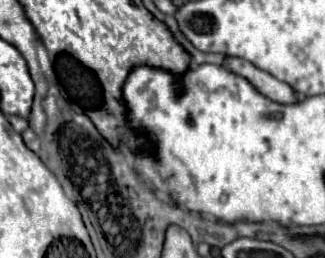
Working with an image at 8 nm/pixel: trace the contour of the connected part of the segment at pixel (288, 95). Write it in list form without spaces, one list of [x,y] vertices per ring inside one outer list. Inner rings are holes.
[[[228,57],[226,59],[226,67],[232,69],[236,75],[242,75],[246,77],[262,95],[266,95],[268,99],[276,101],[276,103],[282,103],[282,105],[290,105],[290,103],[296,103],[296,91],[284,83],[284,81],[278,81],[274,75],[258,69],[256,65],[252,65],[250,61],[244,61],[244,59],[236,59],[236,57]]]

